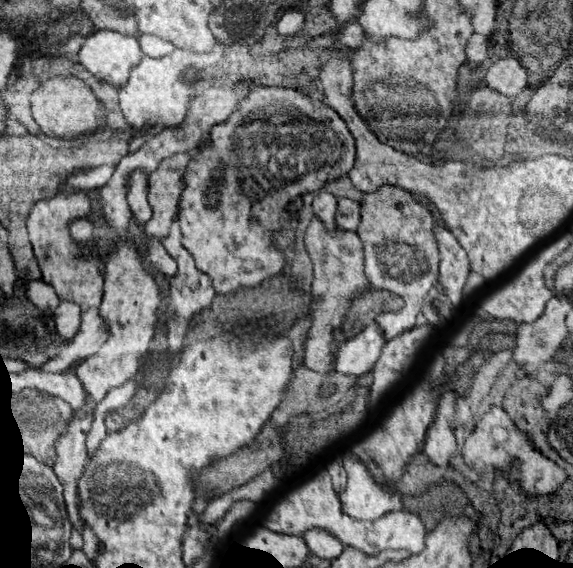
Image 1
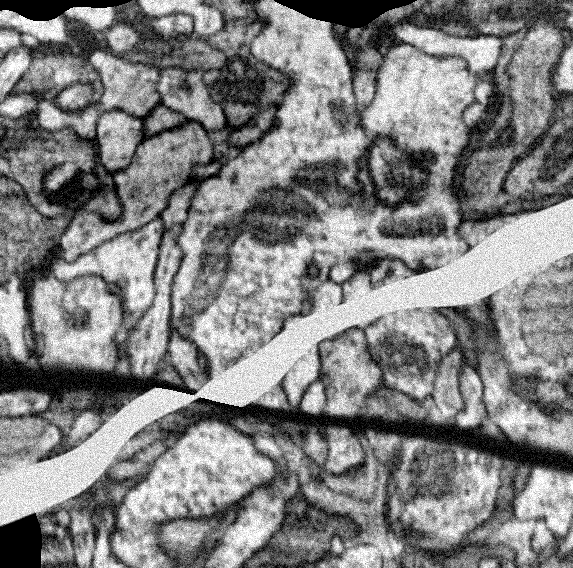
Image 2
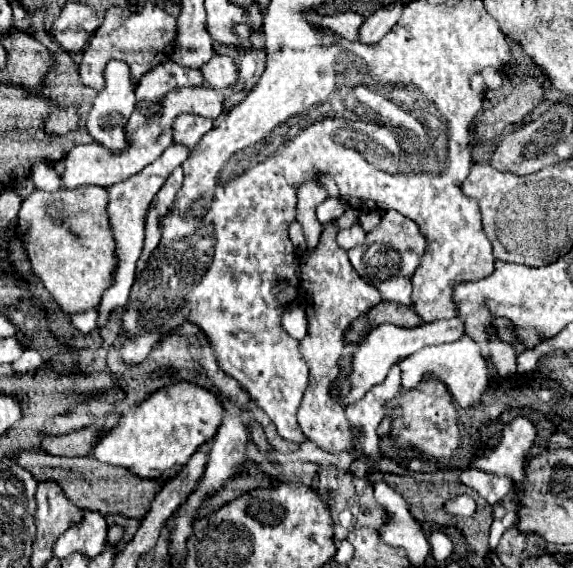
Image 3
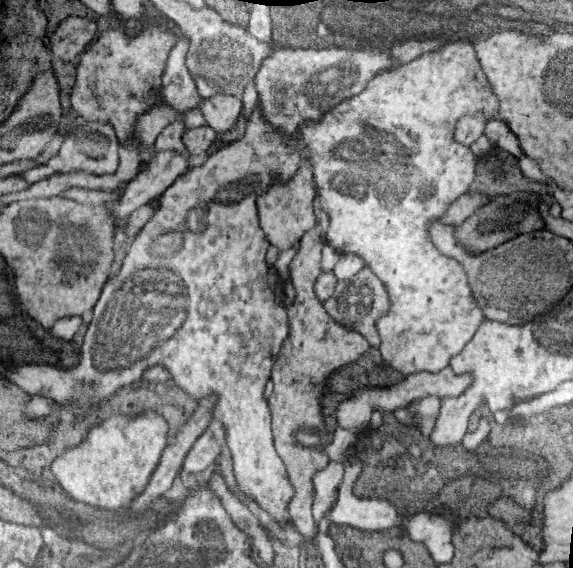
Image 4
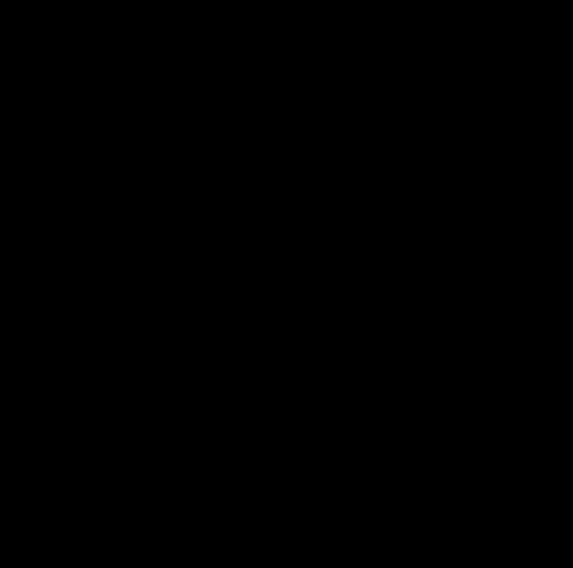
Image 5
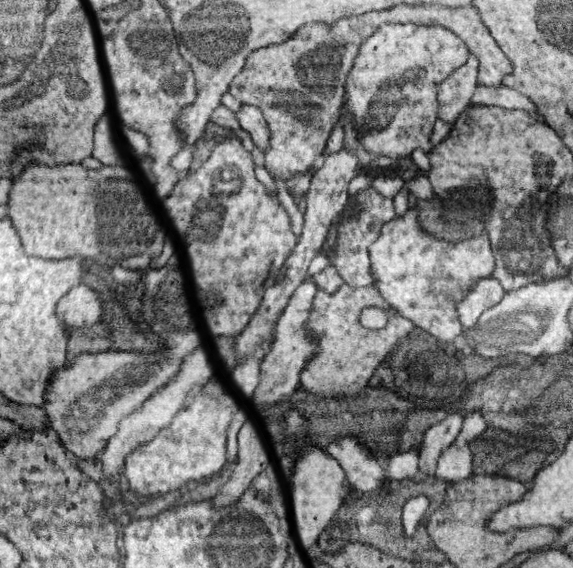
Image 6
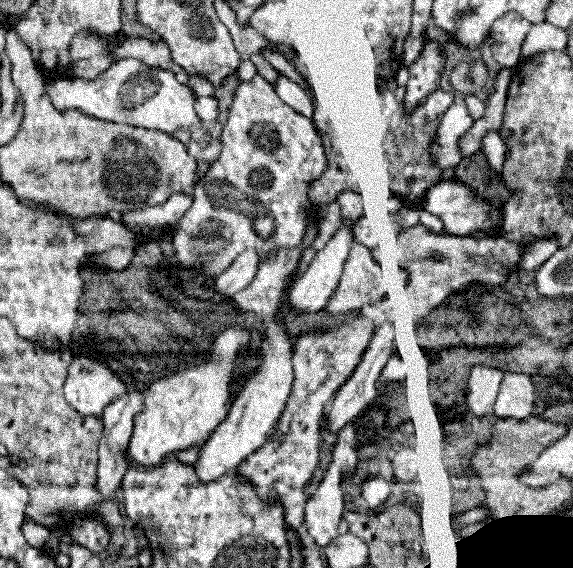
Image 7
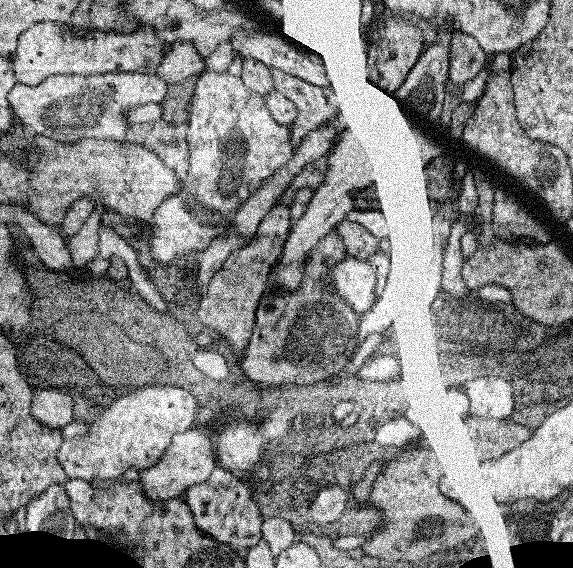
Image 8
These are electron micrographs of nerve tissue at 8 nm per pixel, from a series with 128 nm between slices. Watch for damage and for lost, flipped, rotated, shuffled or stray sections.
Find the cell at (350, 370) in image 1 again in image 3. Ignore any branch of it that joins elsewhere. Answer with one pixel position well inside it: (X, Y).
(382, 346)

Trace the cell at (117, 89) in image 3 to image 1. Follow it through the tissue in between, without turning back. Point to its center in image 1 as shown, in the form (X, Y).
(106, 55)

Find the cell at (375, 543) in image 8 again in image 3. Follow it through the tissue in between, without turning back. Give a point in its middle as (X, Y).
(567, 500)

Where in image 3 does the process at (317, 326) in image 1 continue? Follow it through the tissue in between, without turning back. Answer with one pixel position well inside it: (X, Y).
(332, 295)

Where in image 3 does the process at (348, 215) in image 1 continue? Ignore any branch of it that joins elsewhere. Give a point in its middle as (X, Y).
(354, 235)

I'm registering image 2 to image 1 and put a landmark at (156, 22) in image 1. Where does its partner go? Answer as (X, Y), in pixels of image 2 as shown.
(162, 87)

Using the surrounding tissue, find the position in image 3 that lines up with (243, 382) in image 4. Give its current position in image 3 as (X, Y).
(278, 346)

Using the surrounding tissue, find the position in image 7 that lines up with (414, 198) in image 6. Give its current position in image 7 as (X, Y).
(479, 136)

